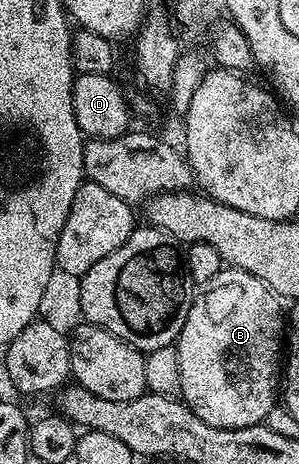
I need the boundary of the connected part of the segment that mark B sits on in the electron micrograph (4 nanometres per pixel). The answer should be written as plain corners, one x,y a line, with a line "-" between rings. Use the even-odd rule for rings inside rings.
228,266
222,267
219,274
215,274
215,278
211,278
209,283
204,285
205,292
194,299
193,305
189,307
189,313
184,320
183,330
180,332
177,343
177,357
180,366
180,395
183,403
192,410
203,422
207,422
207,426
215,426
216,428
246,428
247,426
255,426
256,424
264,424
268,418
268,414
279,400
279,377
283,372
283,308
281,312
282,301
277,293
270,290
262,280
255,278
255,274
247,274
238,268

